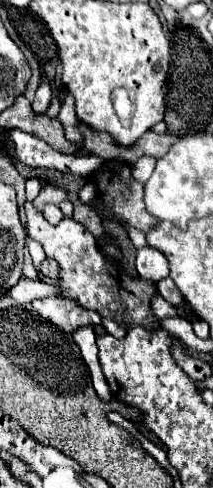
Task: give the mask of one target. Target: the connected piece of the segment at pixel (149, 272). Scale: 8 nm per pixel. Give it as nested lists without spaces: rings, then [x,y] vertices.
[[[153,247],[137,249],[135,265],[137,265],[137,273],[143,279],[153,281],[153,283],[157,283],[169,275],[169,265],[167,265],[165,255],[161,251],[155,251]]]

